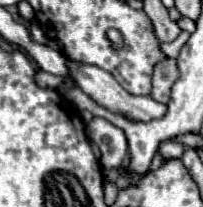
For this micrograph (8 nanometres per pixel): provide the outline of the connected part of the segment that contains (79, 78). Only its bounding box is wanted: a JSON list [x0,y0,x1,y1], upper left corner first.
[67,62,167,122]

